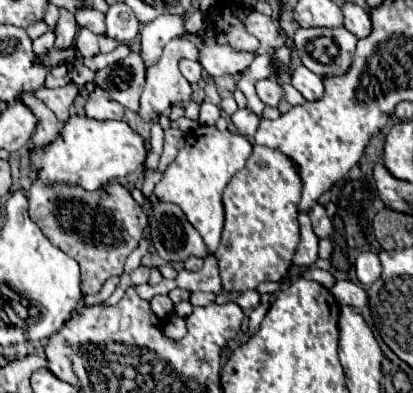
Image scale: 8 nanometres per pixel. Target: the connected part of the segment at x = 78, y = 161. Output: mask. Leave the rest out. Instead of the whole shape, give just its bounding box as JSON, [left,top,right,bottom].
[31,115,147,189]

